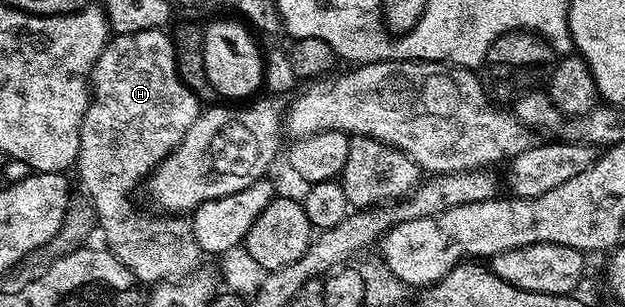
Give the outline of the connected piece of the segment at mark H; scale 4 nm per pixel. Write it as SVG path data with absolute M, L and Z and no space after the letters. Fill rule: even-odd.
M164 29L110 37L105 51L93 66L91 97L81 125L75 175L81 181L80 189L95 206L97 225L100 233L105 233L104 245L136 276L138 283L180 280L190 277L202 265L203 255L188 217L158 216L153 212L140 214L129 199L129 193L136 186L138 189L155 167L181 143L183 136L187 136L187 128L195 124L198 113L199 99L179 76L173 40Z

